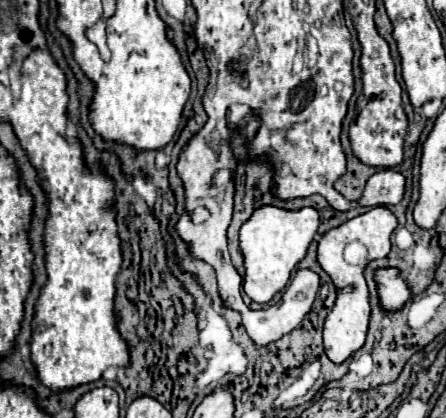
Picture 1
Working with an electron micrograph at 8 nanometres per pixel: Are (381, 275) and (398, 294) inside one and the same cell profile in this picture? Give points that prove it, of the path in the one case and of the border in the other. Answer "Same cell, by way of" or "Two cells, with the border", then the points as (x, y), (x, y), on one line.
Same cell, by way of (391, 285)

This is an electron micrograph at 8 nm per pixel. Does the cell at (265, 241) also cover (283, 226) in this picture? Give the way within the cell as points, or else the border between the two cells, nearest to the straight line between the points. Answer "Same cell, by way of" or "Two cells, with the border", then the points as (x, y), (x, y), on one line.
Same cell, by way of (270, 228)

